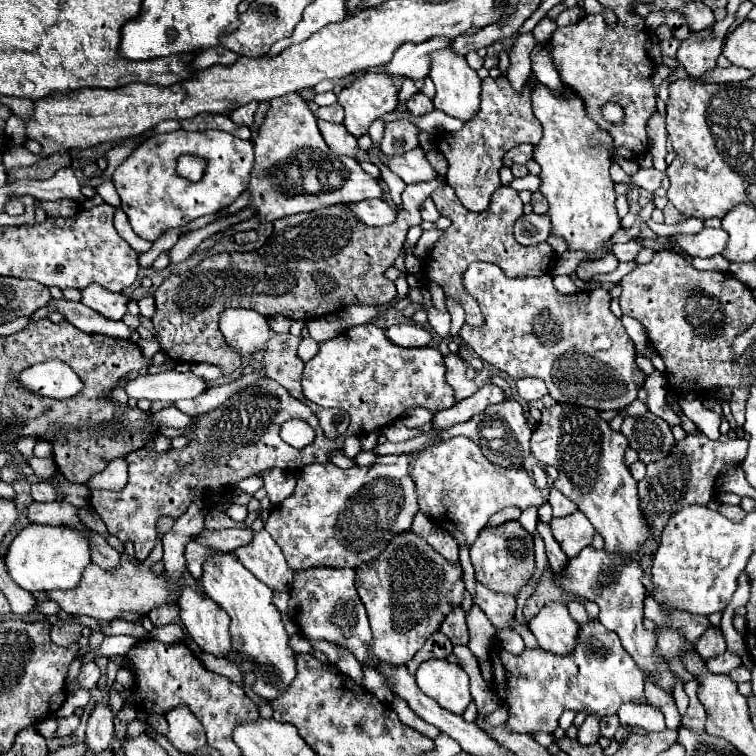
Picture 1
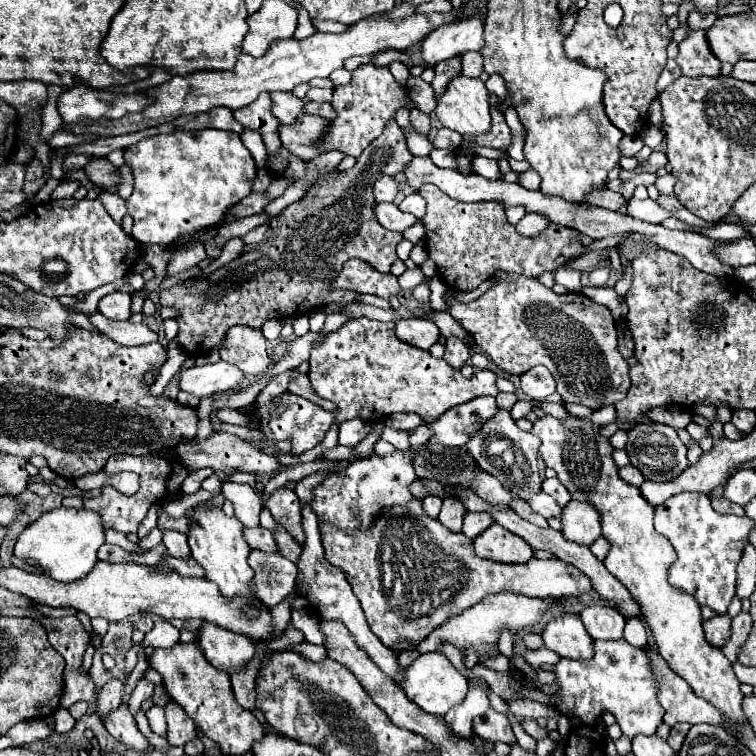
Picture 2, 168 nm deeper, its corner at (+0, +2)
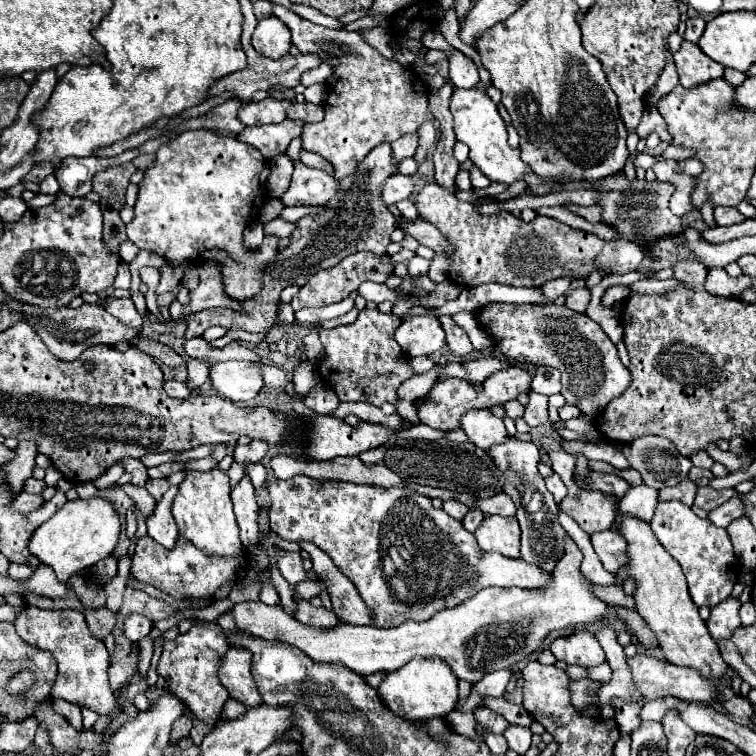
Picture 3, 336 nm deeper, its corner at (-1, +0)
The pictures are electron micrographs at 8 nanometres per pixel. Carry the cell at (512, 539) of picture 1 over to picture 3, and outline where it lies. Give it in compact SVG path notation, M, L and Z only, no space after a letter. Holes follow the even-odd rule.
M485 516L483 524L475 530L475 538L479 548L485 552L499 552L507 558L521 558L521 530L515 516Z

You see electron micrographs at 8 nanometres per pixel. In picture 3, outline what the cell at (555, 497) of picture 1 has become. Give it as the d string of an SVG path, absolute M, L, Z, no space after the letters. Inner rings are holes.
M551 474L549 478L545 478L545 484L547 484L547 490L555 496L555 502L557 502L557 504L567 496L567 486L565 486L563 480L559 478L559 474Z

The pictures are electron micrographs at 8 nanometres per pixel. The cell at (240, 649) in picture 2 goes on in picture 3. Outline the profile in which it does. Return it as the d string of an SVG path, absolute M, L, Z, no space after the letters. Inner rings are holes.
M229 648L227 658L221 660L219 678L229 692L229 698L241 702L247 710L263 704L251 676L251 652Z

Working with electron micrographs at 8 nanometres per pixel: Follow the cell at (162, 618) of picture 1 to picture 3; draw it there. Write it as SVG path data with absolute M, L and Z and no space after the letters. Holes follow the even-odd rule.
M129 614L123 626L123 634L131 640L131 642L139 642L143 636L147 636L151 632L151 622L141 616L141 614Z

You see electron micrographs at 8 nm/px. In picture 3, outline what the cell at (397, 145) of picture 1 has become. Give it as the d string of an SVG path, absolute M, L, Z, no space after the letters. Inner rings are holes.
M379 144L379 148L373 148L363 160L363 164L359 164L359 168L351 176L341 180L341 192L339 196L335 196L335 200L331 200L331 204L327 204L325 214L305 216L297 222L297 230L293 232L289 246L279 252L277 262L273 262L273 268L271 266L265 268L263 290L255 298L245 300L245 310L231 312L229 308L211 308L211 310L189 314L185 318L187 322L185 338L201 336L205 328L215 324L223 328L245 330L245 332L265 332L275 322L277 300L285 286L291 286L291 284L303 286L321 268L331 268L341 258L355 254L359 250L369 250L383 256L387 252L387 244L391 242L389 236L397 228L397 218L383 204L381 184L385 184L389 174L395 174L395 172L397 172L397 164L391 162L391 146Z

